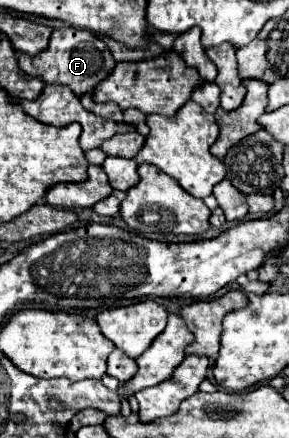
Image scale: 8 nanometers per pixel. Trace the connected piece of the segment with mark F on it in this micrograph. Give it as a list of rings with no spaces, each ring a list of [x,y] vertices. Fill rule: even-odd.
[[[64,27],[64,29],[54,31],[48,47],[40,55],[18,57],[18,67],[26,75],[34,75],[48,85],[50,83],[62,83],[78,95],[92,91],[102,79],[106,79],[106,75],[110,75],[114,65],[116,65],[116,61],[110,53],[108,45],[100,37],[96,37],[90,31],[82,33],[82,29],[74,29],[74,27]]]

